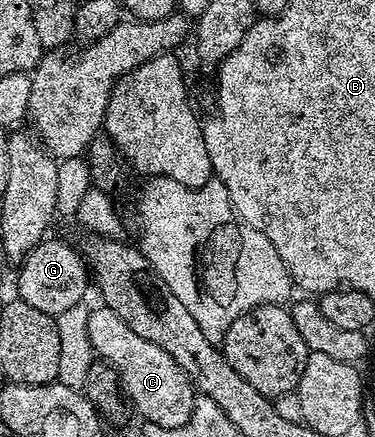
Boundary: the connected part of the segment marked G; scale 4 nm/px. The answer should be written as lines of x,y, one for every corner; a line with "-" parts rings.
45,239
28,252
28,256
19,262
20,278
16,285
20,288
19,300
30,303
30,307
38,307
38,311
46,311
58,315
78,302
85,300
88,285
90,289
90,270
82,256
81,250
64,241

